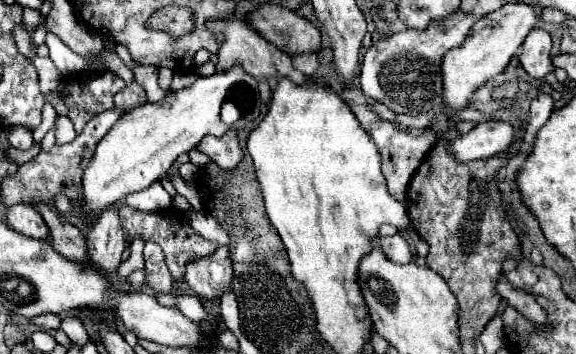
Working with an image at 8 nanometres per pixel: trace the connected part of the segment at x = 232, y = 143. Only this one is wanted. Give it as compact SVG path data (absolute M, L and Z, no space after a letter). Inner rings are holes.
M230 129L226 135L222 137L214 137L214 135L206 135L198 147L198 151L206 153L214 163L218 163L222 169L234 169L240 159L242 159L242 151L238 145L238 137L236 137L236 129Z

